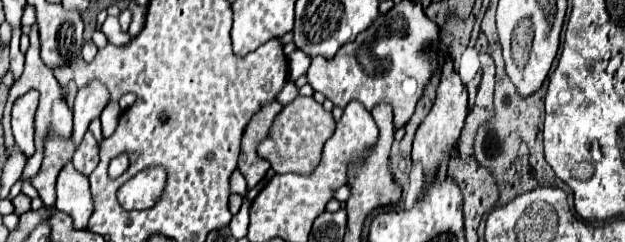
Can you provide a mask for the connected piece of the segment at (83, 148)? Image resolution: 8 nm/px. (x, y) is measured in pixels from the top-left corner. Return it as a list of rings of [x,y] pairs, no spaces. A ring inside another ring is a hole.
[[[86,132],[82,144],[74,152],[74,160],[72,160],[74,168],[78,168],[78,172],[82,172],[82,174],[90,174],[98,166],[98,152],[100,152],[98,142],[94,140],[94,136],[90,132]]]

